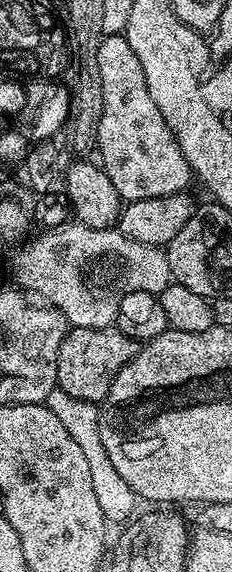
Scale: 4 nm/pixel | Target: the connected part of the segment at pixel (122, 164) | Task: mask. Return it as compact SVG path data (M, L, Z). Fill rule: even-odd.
M109 35L102 50L97 52L97 63L100 71L103 111L99 121L97 148L104 155L102 168L106 170L108 179L112 179L112 187L116 187L123 202L136 199L156 199L164 195L176 195L187 192L191 187L192 170L188 159L184 157L174 138L174 132L168 127L164 115L160 115L160 107L152 103L152 95L148 95L148 87L144 79L144 67L140 67L140 59L128 47L125 36Z

